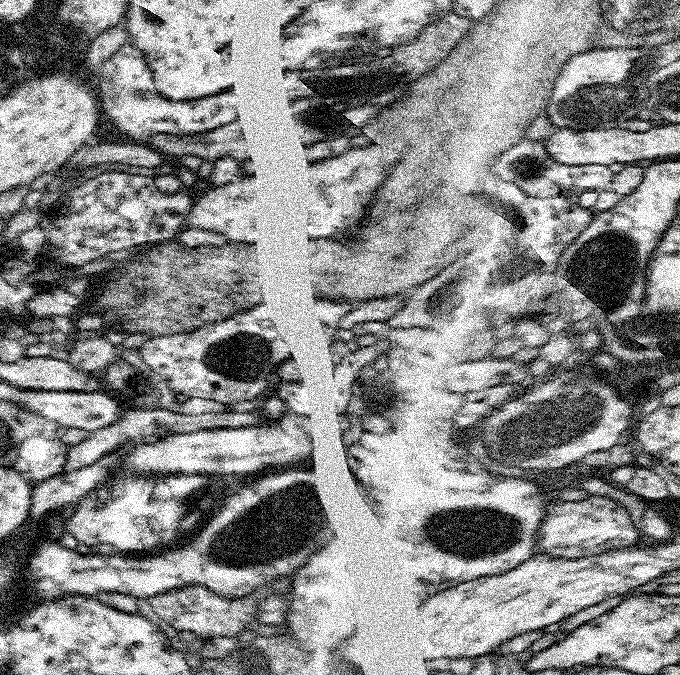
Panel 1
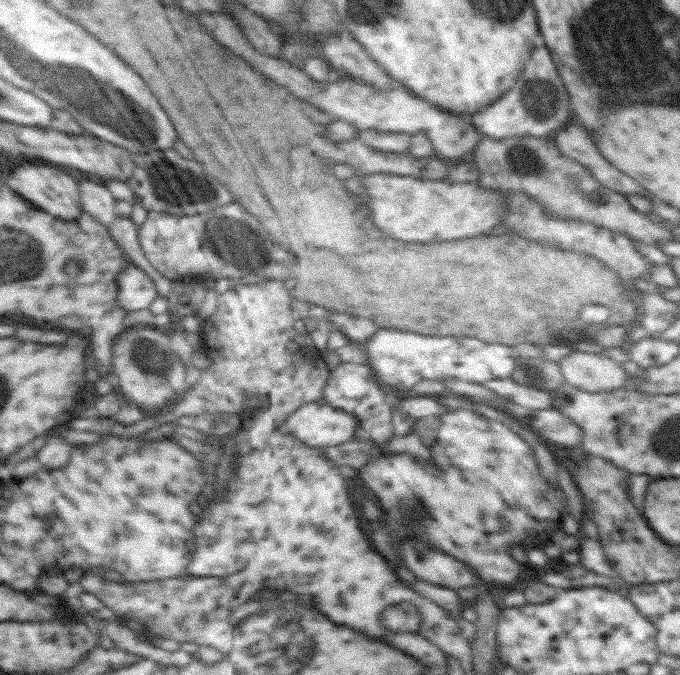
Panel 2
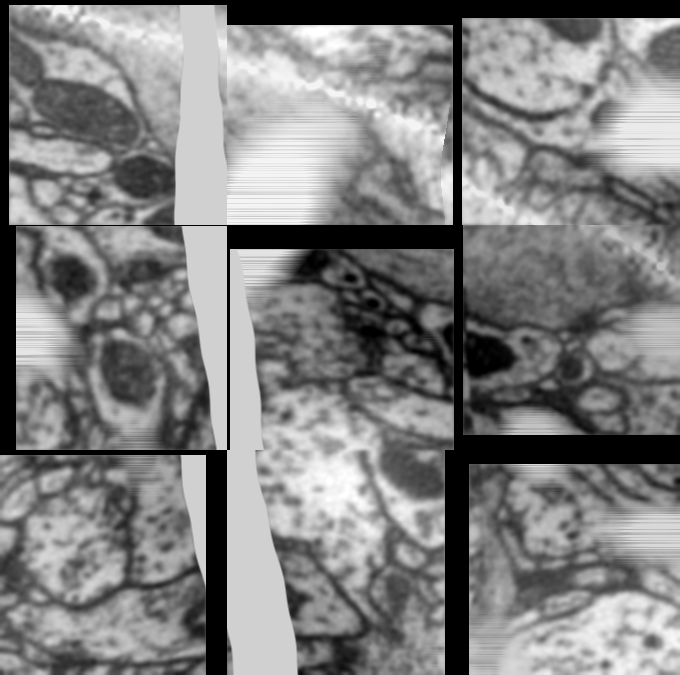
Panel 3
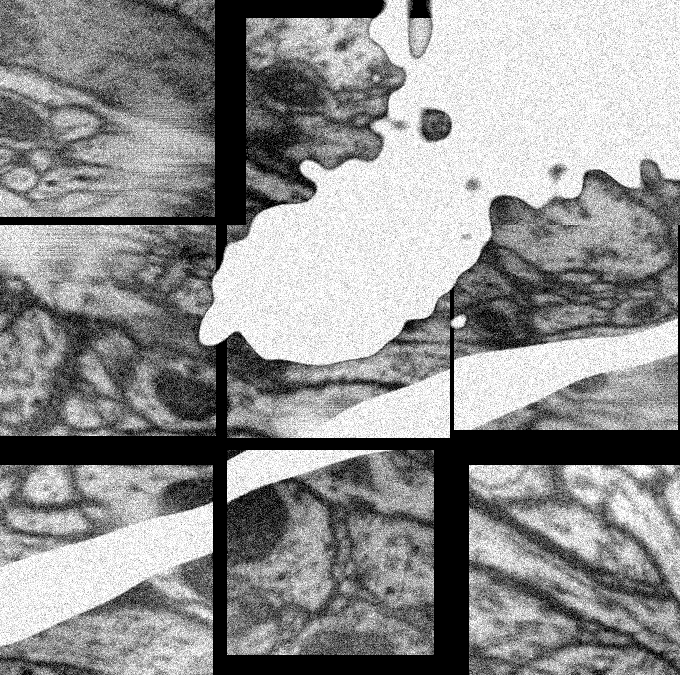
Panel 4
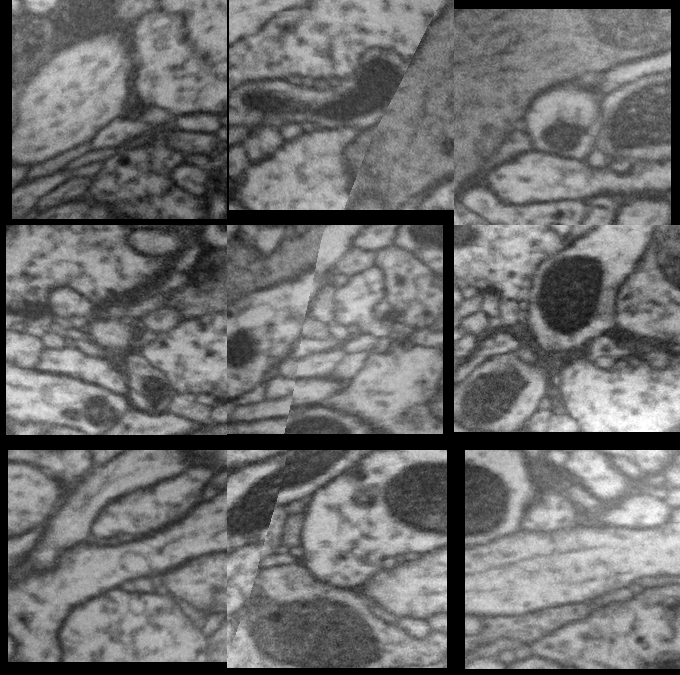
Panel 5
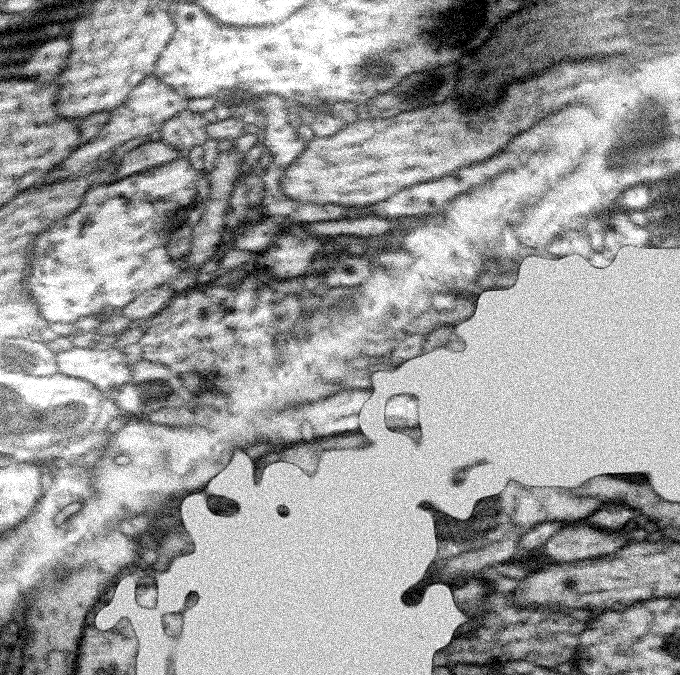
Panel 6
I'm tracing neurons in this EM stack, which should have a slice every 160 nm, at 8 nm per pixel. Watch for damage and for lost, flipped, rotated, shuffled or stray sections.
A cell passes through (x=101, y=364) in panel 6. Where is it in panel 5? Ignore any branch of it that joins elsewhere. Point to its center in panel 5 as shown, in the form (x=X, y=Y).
(x=65, y=362)

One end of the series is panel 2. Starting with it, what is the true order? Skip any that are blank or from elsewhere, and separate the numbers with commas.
2, 3, 1, 5, 4, 6

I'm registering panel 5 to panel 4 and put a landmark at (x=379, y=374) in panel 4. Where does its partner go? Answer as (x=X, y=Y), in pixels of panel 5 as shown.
(x=250, y=457)

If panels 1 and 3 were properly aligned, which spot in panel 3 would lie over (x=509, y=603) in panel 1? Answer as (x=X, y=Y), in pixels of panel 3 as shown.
(x=152, y=617)

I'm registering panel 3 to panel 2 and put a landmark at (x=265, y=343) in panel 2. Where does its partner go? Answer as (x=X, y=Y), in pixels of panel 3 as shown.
(x=298, y=342)

